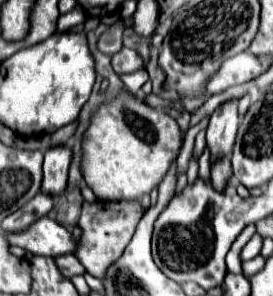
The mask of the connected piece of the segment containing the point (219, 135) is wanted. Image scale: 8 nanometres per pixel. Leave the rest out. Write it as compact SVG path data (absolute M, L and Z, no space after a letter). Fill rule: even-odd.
M237 99L225 101L213 111L207 127L207 145L211 149L211 161L219 159L221 155L231 155L237 127L239 127Z

